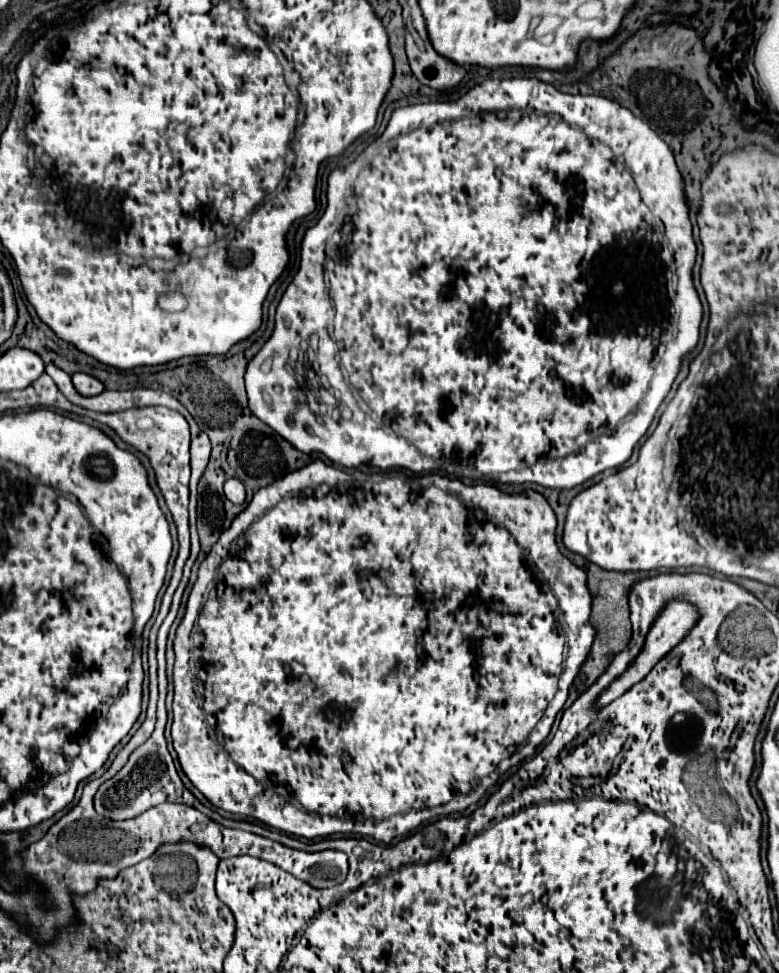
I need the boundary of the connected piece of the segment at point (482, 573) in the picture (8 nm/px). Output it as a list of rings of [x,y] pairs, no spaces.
[[[314,460],[302,470],[294,470],[274,480],[272,486],[260,488],[246,510],[234,518],[230,530],[222,532],[222,538],[202,562],[198,580],[188,596],[184,620],[178,626],[178,636],[174,640],[172,740],[188,780],[216,808],[254,818],[284,834],[308,840],[332,834],[358,834],[390,844],[394,838],[434,820],[432,810],[424,808],[438,808],[446,802],[446,806],[450,806],[456,792],[458,798],[454,798],[454,802],[462,802],[462,810],[476,804],[486,790],[484,786],[476,786],[482,778],[492,774],[502,760],[516,752],[521,752],[521,761],[532,756],[536,747],[547,738],[596,638],[596,628],[590,624],[592,596],[586,588],[586,574],[558,550],[556,514],[542,494],[536,494],[534,490],[508,494],[496,486],[468,486],[450,476],[410,476],[402,470],[380,474],[378,478],[384,480],[378,480],[374,490],[370,490],[370,474],[354,476],[336,466],[328,466],[322,460]]]

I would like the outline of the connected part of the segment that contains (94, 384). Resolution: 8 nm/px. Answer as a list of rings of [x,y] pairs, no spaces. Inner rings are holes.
[[[74,374],[72,382],[74,382],[74,388],[82,396],[96,396],[104,390],[104,384],[100,380],[96,380],[94,376],[88,376],[88,374]]]

